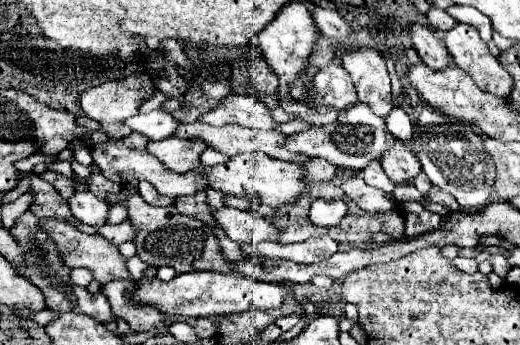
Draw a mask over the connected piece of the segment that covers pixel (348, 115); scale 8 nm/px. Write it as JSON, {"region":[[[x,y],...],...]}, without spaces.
{"region":[[[354,104],[346,108],[342,114],[342,122],[310,124],[306,130],[288,134],[284,140],[284,148],[288,148],[290,152],[324,158],[336,166],[348,166],[354,170],[362,170],[370,160],[378,160],[382,152],[390,150],[392,146],[394,146],[394,138],[386,130],[384,120],[374,112],[370,112],[366,104]]]}

